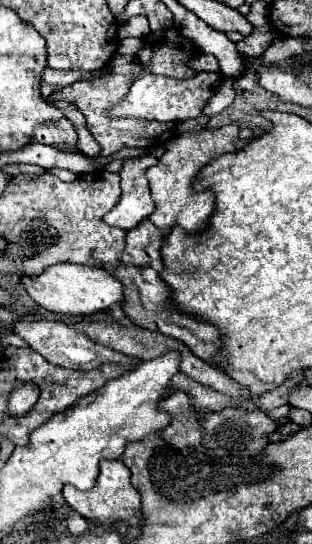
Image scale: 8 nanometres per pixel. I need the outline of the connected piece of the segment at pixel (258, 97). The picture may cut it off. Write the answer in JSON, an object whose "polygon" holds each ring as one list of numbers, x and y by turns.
{"polygon":[[248,69,244,75,240,75,234,81,234,89,236,89,234,103,226,111,210,117,206,129,220,129,228,123,238,123,240,127,250,129,260,127,264,131,270,131,272,125,260,115,262,109,290,113,290,105,282,105,284,101,278,95,268,93,258,85,258,73,254,69]]}

